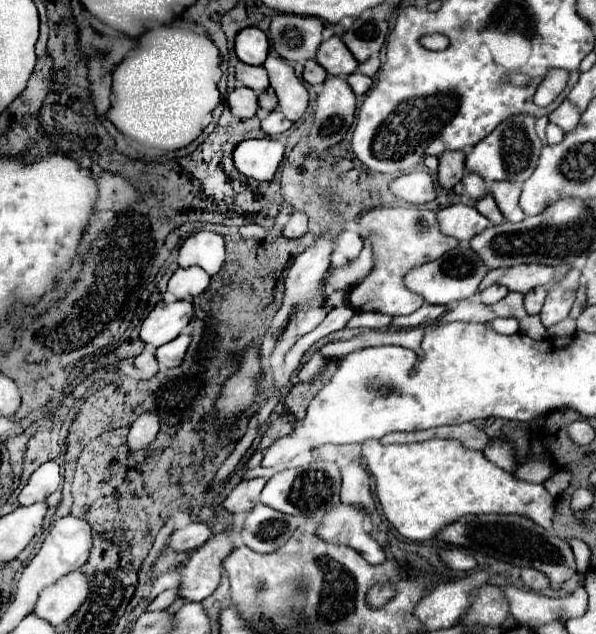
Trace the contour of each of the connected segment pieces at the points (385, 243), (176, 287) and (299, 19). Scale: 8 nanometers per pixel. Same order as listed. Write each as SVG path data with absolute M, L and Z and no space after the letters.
M419 206L409 208L371 208L359 218L359 226L363 230L361 238L369 240L373 248L373 268L371 272L351 286L349 290L349 306L353 310L371 310L389 316L407 316L423 306L423 298L405 290L403 276L419 264L441 258L445 252L453 250L459 242L451 236L441 234L435 212Z
M179 268L171 278L169 278L169 288L167 292L173 294L177 300L193 300L195 296L201 296L209 286L209 276L197 268Z
M277 14L271 20L269 32L273 46L281 58L303 62L315 58L317 48L323 40L323 22L309 16Z

